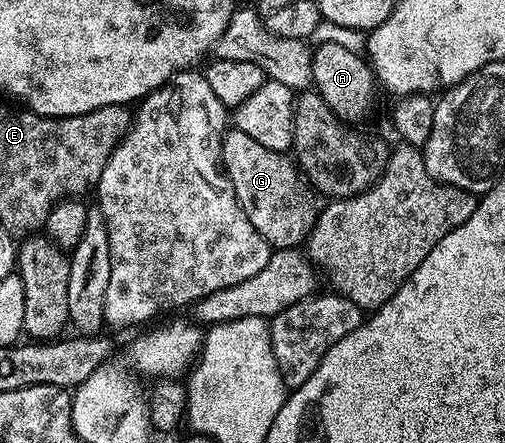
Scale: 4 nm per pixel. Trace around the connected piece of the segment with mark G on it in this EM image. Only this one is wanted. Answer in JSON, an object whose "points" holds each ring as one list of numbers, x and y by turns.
{"points":[[231,127,223,134,219,159,241,211,245,211,249,223,253,223,255,230,266,239,272,250,302,246,315,223,317,213,299,194,300,174,292,158,277,151,269,151,269,147,261,147,261,143,249,139,245,131]]}

